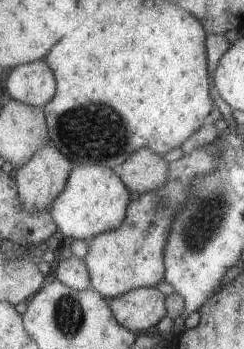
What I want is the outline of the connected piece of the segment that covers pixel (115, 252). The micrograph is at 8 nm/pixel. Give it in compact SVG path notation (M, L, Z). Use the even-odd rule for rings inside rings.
M211 142L193 149L187 155L183 154L183 157L177 161L168 163L167 180L163 186L160 186L157 190L140 194L137 200L130 200L126 206L126 215L119 228L95 235L88 240L86 255L81 259L86 266L91 289L97 291L105 300L109 300L131 289L155 287L164 278L162 252L171 219L179 210L179 207L188 199L188 194L190 193L188 184L195 177L202 177L205 173L210 173L216 165L216 158L219 153L218 145L215 142Z

